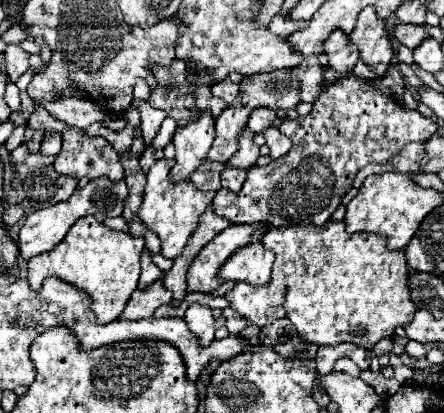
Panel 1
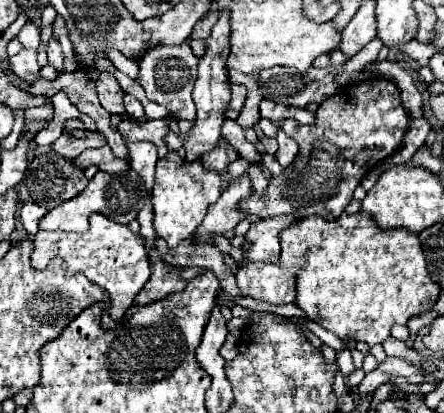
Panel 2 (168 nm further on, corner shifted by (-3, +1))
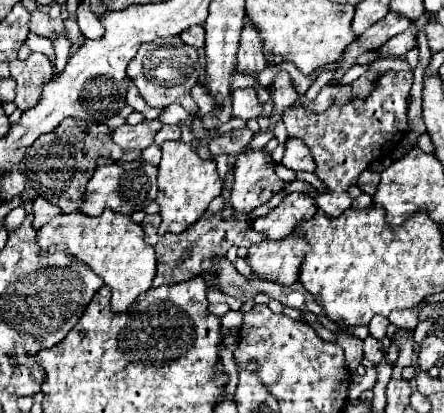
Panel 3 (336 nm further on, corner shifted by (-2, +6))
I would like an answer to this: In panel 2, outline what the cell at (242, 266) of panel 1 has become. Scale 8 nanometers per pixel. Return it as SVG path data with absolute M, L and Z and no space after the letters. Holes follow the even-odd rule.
M279 215L279 217L269 217L269 219L259 219L251 223L245 239L251 243L249 249L245 249L245 263L249 261L265 261L265 263L275 263L281 245L279 245L279 233L299 219L295 215Z

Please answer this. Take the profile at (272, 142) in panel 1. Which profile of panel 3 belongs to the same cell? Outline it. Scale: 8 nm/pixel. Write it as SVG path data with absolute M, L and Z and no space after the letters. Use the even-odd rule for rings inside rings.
M288 138L286 140L286 150L284 150L282 164L290 170L304 170L304 172L314 172L314 168L316 168L308 146L298 138Z

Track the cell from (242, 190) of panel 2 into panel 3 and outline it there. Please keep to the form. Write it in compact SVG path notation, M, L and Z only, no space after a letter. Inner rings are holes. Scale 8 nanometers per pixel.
M246 150L236 158L230 206L238 214L250 214L268 202L284 182L274 174L272 156L264 150Z

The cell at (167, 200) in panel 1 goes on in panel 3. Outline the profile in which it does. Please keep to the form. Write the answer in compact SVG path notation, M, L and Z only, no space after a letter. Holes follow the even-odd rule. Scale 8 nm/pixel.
M182 140L164 142L162 162L158 166L158 196L156 196L156 202L160 206L160 216L162 216L158 234L164 236L168 232L172 234L184 232L206 212L208 204L220 194L220 190L222 190L222 180L218 178L214 160L202 160Z

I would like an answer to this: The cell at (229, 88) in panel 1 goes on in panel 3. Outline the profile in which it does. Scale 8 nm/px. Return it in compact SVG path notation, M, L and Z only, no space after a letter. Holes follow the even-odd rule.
M238 88L232 92L232 116L234 118L250 120L250 118L258 118L260 114L262 114L262 106L256 98L254 88Z

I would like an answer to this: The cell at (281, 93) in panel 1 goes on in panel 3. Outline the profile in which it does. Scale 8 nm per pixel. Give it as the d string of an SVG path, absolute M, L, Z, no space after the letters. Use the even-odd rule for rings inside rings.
M388 14L386 18L378 20L372 28L368 28L362 36L356 38L356 42L352 42L352 46L348 46L348 50L344 50L344 58L340 58L340 62L336 62L334 68L334 78L330 84L338 84L340 78L346 74L348 68L352 68L356 64L356 58L368 50L374 50L376 46L380 48L388 38L404 32L412 22L400 14Z

